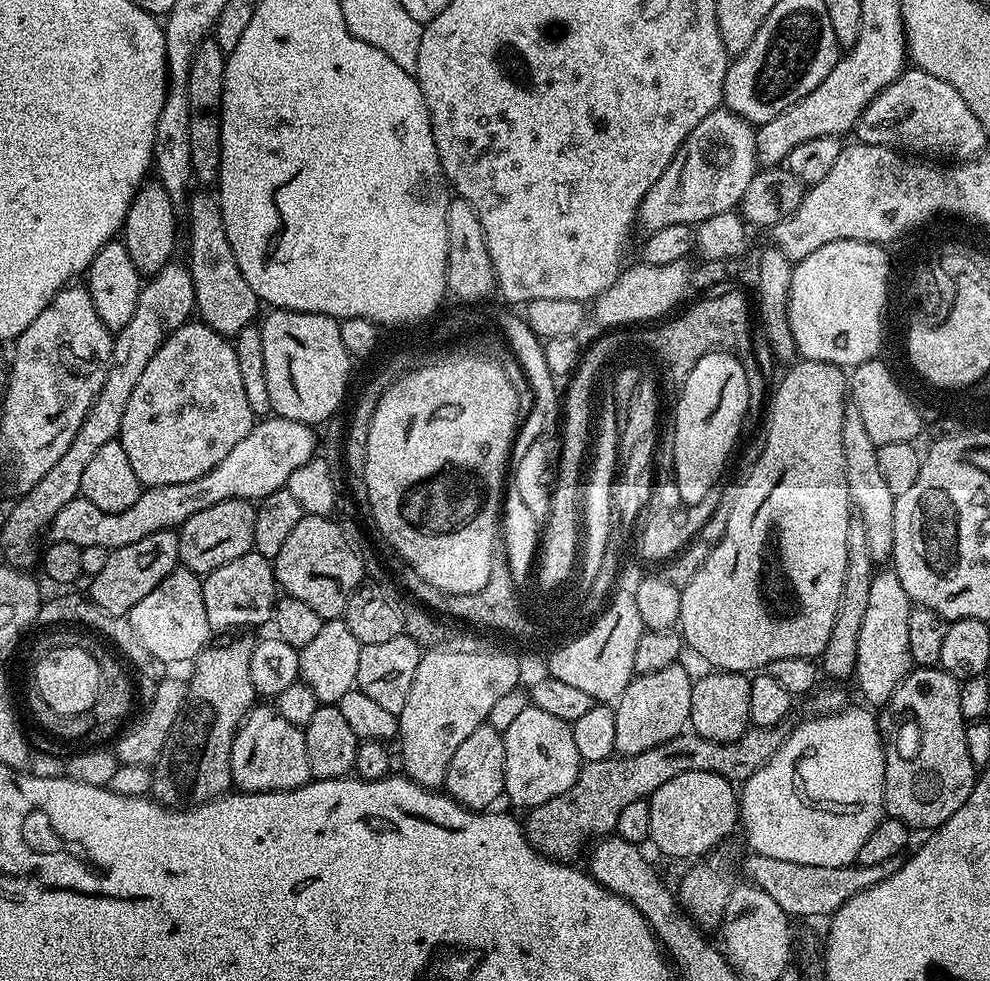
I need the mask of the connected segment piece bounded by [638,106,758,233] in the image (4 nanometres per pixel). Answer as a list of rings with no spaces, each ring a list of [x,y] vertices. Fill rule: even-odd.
[[[727,107],[715,108],[682,142],[682,146],[674,154],[670,166],[662,170],[662,178],[650,186],[646,198],[642,198],[638,213],[639,227],[644,227],[645,233],[657,232],[666,226],[678,224],[701,224],[706,218],[714,218],[714,214],[733,211],[739,205],[742,194],[746,194],[746,186],[755,178],[758,171],[756,155],[756,133],[753,125],[742,119],[736,112],[728,111]]]

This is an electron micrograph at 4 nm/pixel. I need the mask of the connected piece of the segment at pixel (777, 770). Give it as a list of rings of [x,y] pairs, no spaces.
[[[845,706],[839,712],[816,714],[811,717],[813,720],[802,721],[793,732],[789,731],[785,735],[782,746],[774,754],[774,758],[770,758],[770,762],[766,762],[766,766],[758,769],[749,780],[743,781],[738,792],[740,820],[742,821],[742,832],[744,828],[745,834],[748,835],[748,844],[755,855],[782,858],[782,862],[798,862],[802,866],[846,866],[856,863],[856,855],[858,850],[862,850],[862,842],[870,838],[870,834],[886,816],[884,811],[884,741],[880,738],[877,717],[873,713],[871,716],[867,712],[869,709],[864,708]]]

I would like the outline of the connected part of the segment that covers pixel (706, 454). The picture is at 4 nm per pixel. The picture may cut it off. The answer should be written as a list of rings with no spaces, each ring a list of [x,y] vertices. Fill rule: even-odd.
[[[728,350],[707,352],[698,358],[677,396],[680,397],[676,400],[676,421],[672,424],[676,431],[676,485],[686,504],[697,504],[715,486],[716,472],[727,466],[736,448],[744,415],[750,412],[750,385],[745,361]]]

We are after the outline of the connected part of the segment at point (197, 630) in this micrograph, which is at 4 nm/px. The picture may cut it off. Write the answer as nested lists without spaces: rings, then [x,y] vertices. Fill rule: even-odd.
[[[177,566],[166,578],[162,578],[162,582],[158,582],[158,586],[154,586],[154,590],[138,602],[138,606],[129,610],[127,617],[142,646],[146,646],[154,658],[169,666],[180,664],[183,660],[195,661],[200,651],[208,647],[213,635],[210,622],[206,622],[201,577],[183,566]]]

